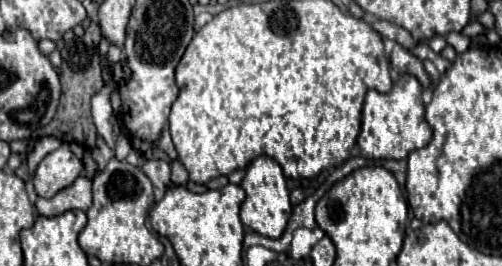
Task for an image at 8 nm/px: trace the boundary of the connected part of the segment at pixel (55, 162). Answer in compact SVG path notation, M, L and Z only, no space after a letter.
M62 143L56 151L48 153L34 175L34 187L40 197L54 197L60 189L74 183L82 173L82 161L70 151L68 143Z

